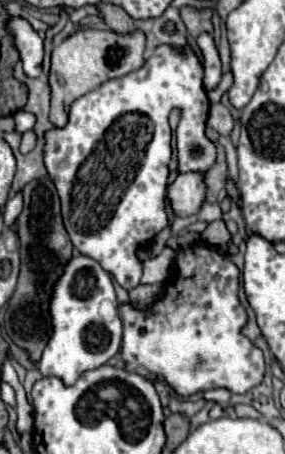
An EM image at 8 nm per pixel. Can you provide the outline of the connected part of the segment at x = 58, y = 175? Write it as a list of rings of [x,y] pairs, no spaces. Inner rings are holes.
[[[162,45],[140,69],[124,77],[106,81],[98,89],[76,99],[70,107],[68,125],[64,129],[56,127],[46,133],[44,163],[58,189],[62,201],[62,219],[72,239],[72,245],[82,255],[96,259],[126,291],[140,285],[142,277],[142,263],[136,257],[136,249],[150,245],[154,235],[168,225],[164,193],[170,175],[168,163],[172,157],[172,131],[168,125],[168,115],[172,109],[180,109],[180,123],[176,127],[178,171],[200,171],[206,175],[216,163],[216,145],[206,137],[206,119],[210,103],[202,85],[202,77],[204,65],[192,47]],[[194,147],[202,149],[200,157],[192,155]]]

